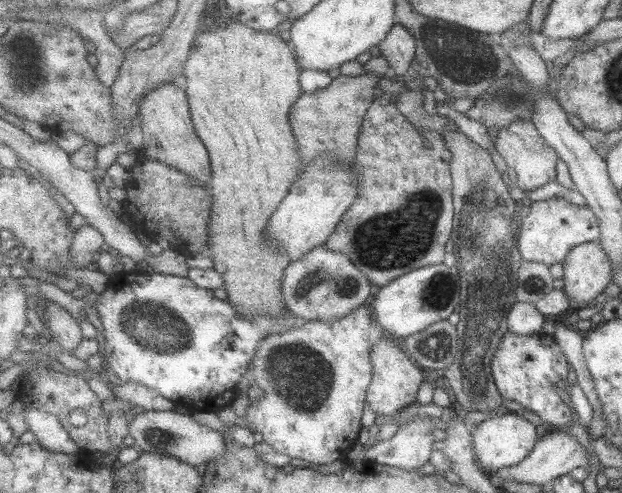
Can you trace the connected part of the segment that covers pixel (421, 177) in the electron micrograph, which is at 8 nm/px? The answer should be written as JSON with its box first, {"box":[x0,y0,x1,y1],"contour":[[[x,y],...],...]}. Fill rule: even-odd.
{"box":[326,93,454,286],"contour":[[[384,93],[373,101],[372,107],[369,109],[360,136],[360,144],[358,146],[358,158],[356,158],[356,170],[360,172],[360,198],[358,202],[354,204],[354,208],[350,208],[350,212],[346,212],[342,224],[337,226],[337,231],[334,232],[330,239],[326,243],[327,248],[330,248],[332,252],[342,252],[350,256],[354,261],[354,264],[358,265],[358,268],[362,269],[362,272],[369,276],[369,279],[376,284],[376,286],[386,286],[386,284],[392,283],[399,276],[404,276],[410,271],[416,271],[417,268],[422,268],[433,264],[442,264],[444,262],[444,256],[446,256],[446,244],[450,240],[450,234],[454,230],[454,202],[452,202],[452,184],[453,178],[453,154],[450,151],[450,146],[446,145],[446,138],[444,134],[435,131],[422,131],[418,130],[410,118],[406,118],[405,114],[398,109],[398,96]]]}

